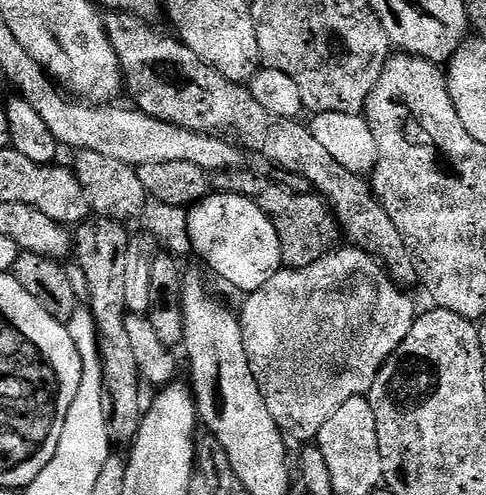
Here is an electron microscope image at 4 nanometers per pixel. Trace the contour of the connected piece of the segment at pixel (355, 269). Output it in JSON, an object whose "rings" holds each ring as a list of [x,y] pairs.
{"rings":[[[340,246],[335,252],[326,254],[318,262],[305,268],[281,268],[280,272],[274,274],[261,289],[247,293],[245,300],[248,301],[244,304],[244,312],[239,313],[242,342],[246,346],[246,358],[250,362],[254,378],[258,382],[258,390],[266,402],[266,410],[270,410],[270,414],[274,414],[274,422],[278,422],[280,431],[284,433],[285,437],[292,439],[293,436],[296,440],[304,440],[300,442],[315,441],[319,437],[322,426],[326,426],[326,422],[330,422],[334,410],[338,410],[344,403],[350,402],[350,398],[368,395],[368,391],[374,386],[374,378],[378,378],[384,363],[396,353],[398,346],[402,346],[402,342],[410,334],[412,323],[417,318],[418,307],[416,308],[415,302],[404,292],[407,291],[388,275],[388,271],[375,256],[371,256],[361,248]]]}

